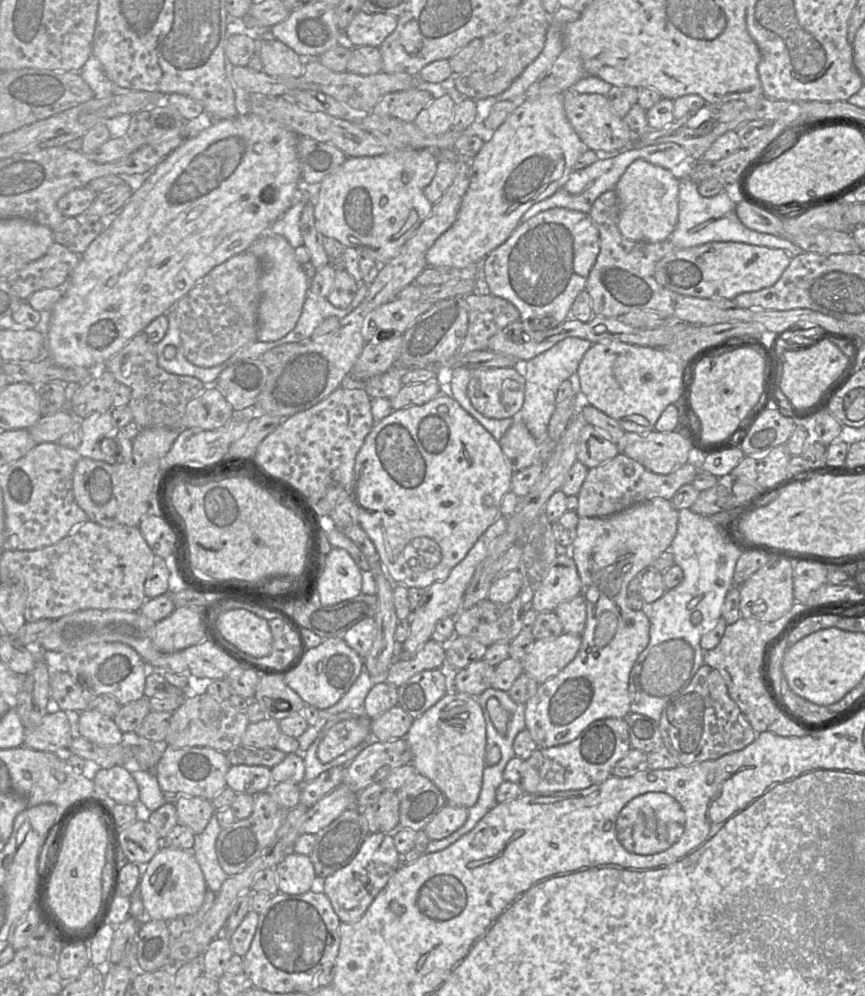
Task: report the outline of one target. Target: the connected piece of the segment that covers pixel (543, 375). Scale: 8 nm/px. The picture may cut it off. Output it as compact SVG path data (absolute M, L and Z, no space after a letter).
M568 337L523 363L525 396L518 418L525 423L527 429L538 442L549 439L548 424L556 407L556 395L560 385L565 380L575 378L580 361L592 345L593 343L588 340Z

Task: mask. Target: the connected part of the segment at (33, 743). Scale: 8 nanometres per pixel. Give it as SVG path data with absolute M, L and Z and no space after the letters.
M65 711L47 713L33 729L24 729L23 745L37 751L63 754L75 737L75 730Z

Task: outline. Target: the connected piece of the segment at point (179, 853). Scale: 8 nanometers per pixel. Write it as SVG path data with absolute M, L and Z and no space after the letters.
M166 845L143 867L139 885L146 917L164 921L196 913L207 891L204 875L192 851Z

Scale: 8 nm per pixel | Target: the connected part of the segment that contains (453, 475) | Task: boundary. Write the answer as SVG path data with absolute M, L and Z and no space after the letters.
M440 393L437 397L430 400L426 404L411 406L403 409L399 409L396 411L392 411L392 413L385 417L378 423L375 423L371 432L366 437L364 444L362 445L360 451L357 454L356 462L354 466L354 475L351 486L349 487L349 493L356 507L358 508L358 517L359 517L359 525L366 532L370 540L373 542L381 563L383 564L385 571L390 578L390 580L394 584L402 584L407 588L422 588L427 589L433 583L445 580L452 569L467 555L469 550L473 547L479 537L487 530L487 528L494 523L494 521L501 515L500 514L500 504L504 495L510 491L511 487L511 479L513 476L513 470L510 467L504 453L499 445L499 442L474 418L472 417L466 410L464 410L460 404L451 396L444 395Z

